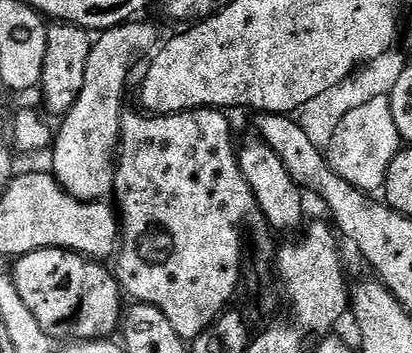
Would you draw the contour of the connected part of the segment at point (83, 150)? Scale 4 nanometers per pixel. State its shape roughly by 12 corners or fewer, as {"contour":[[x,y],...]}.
{"contour":[[126,21],[97,35],[50,150],[77,200],[113,193],[126,80],[159,43]]}

